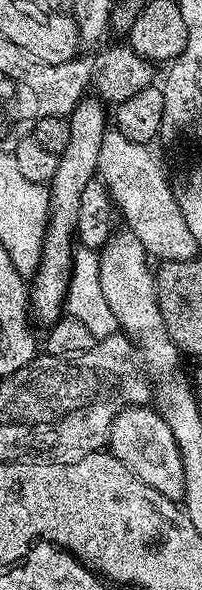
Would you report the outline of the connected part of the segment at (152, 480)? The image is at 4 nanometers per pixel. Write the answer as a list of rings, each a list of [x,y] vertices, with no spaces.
[[[142,405],[121,410],[113,419],[107,445],[110,454],[127,465],[127,469],[131,469],[145,484],[163,493],[163,497],[174,501],[184,500],[186,477],[182,455],[179,453],[175,437],[172,436],[171,427],[156,408]]]

